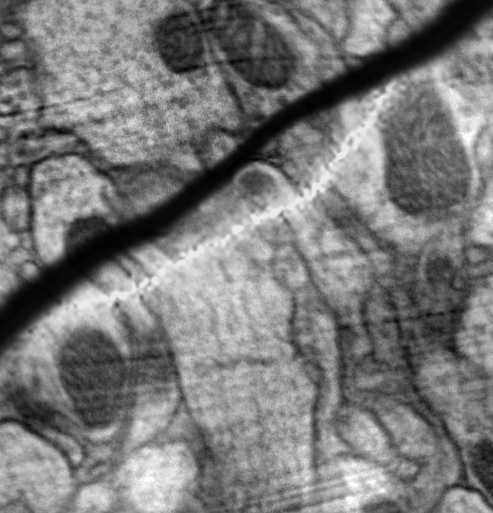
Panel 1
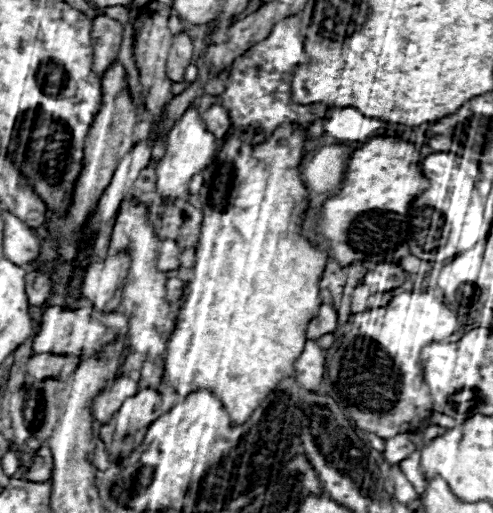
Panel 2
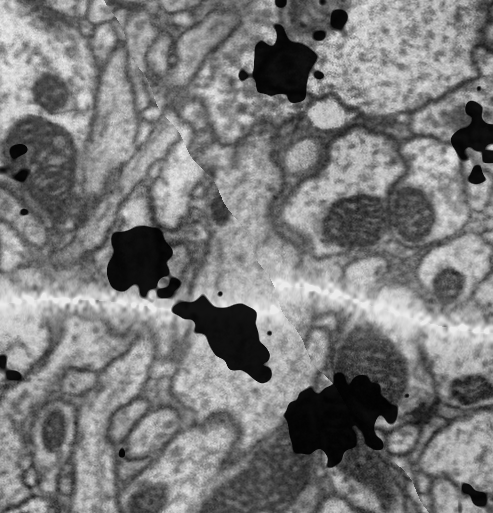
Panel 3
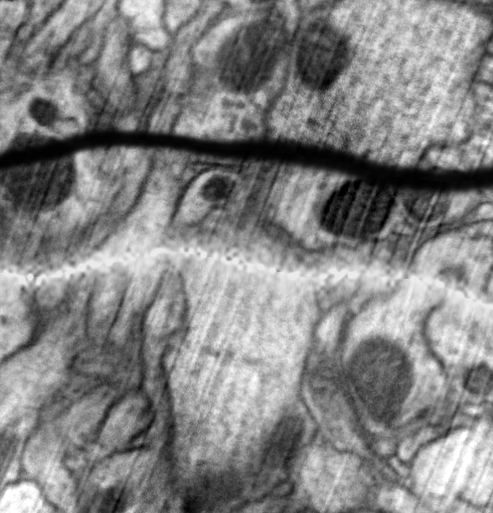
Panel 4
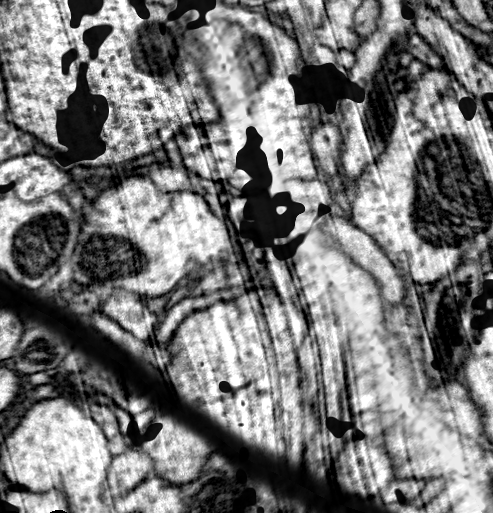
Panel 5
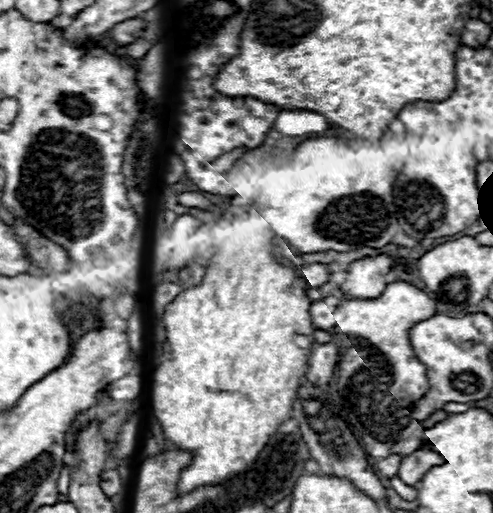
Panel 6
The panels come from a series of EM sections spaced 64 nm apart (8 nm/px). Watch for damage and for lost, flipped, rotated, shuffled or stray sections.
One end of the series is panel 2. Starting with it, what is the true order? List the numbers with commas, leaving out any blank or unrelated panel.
2, 3, 6, 4, 1, 5

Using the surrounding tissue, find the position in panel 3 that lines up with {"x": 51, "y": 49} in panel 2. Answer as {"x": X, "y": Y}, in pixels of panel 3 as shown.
{"x": 49, "y": 60}

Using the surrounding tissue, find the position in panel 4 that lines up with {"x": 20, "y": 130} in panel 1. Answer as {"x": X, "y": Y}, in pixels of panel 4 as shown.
{"x": 484, "y": 145}

